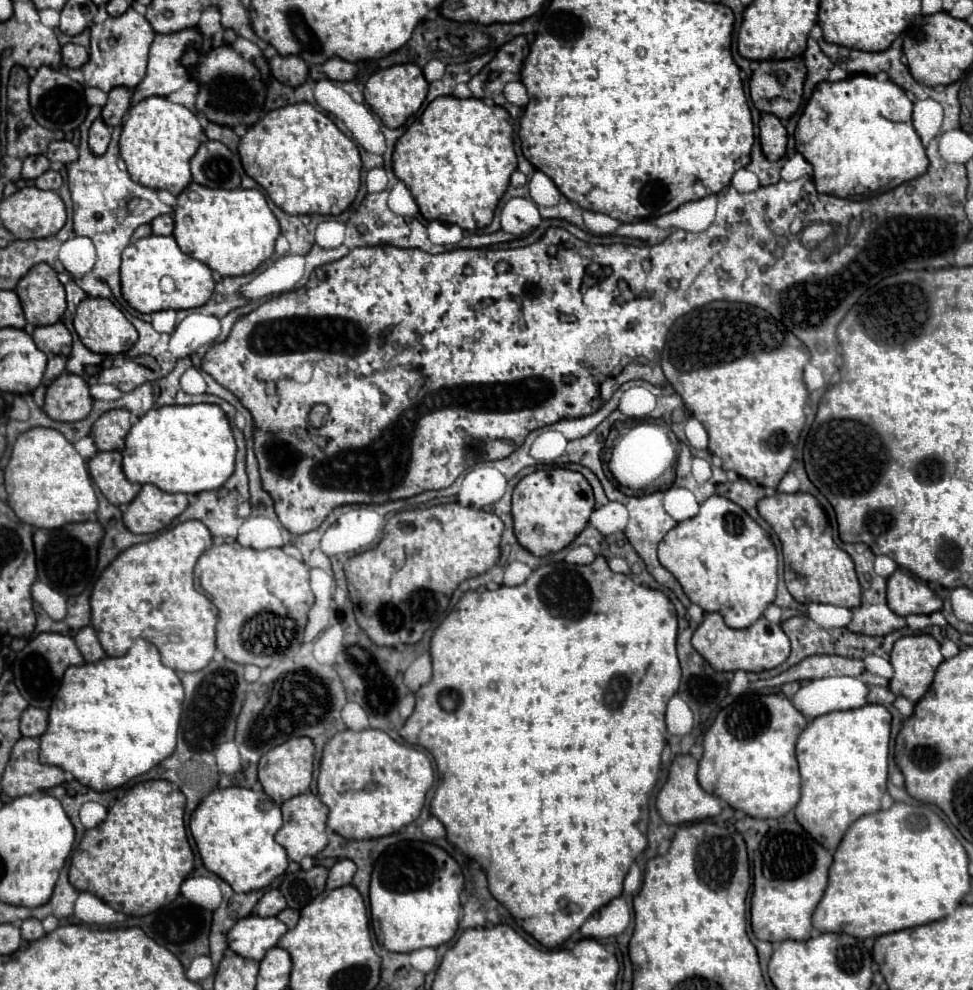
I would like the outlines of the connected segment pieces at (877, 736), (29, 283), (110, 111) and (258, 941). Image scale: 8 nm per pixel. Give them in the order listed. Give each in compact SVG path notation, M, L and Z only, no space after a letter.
M868 703L858 709L820 715L798 737L802 797L796 805L796 819L830 853L836 851L842 835L858 817L880 811L888 777L890 721L886 707Z
M48 263L34 265L16 285L26 321L34 327L52 325L62 319L66 309L64 287Z
M118 87L118 89L112 89L108 93L108 103L104 105L102 109L102 121L108 125L108 127L116 127L122 123L126 111L130 107L130 97L128 97L128 89L126 87Z
M250 915L228 931L228 947L246 959L262 961L264 953L286 933L286 925L278 917Z

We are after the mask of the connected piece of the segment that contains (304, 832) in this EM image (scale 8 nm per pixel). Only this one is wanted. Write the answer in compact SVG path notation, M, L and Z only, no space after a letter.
M304 793L298 797L292 797L281 805L283 816L282 829L276 833L276 843L280 843L288 857L296 863L300 863L304 857L315 857L326 847L326 819L328 819L328 807L312 793Z

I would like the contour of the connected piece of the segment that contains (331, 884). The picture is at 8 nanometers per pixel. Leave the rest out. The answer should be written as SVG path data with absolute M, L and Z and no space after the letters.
M348 859L338 861L338 863L330 869L330 873L328 873L328 883L326 883L326 887L328 887L328 889L338 889L338 887L342 887L342 885L350 885L354 873L356 873L356 865L354 865L352 861L348 861Z

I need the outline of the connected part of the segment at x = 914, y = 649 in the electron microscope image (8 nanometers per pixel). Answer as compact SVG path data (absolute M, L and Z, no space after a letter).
M910 635L910 637L898 639L894 643L892 653L890 653L890 663L894 667L894 677L890 679L890 691L894 695L902 695L902 697L910 699L912 703L920 701L922 695L932 685L934 671L942 661L944 661L944 657L942 657L940 645L934 637L930 637L930 635Z

